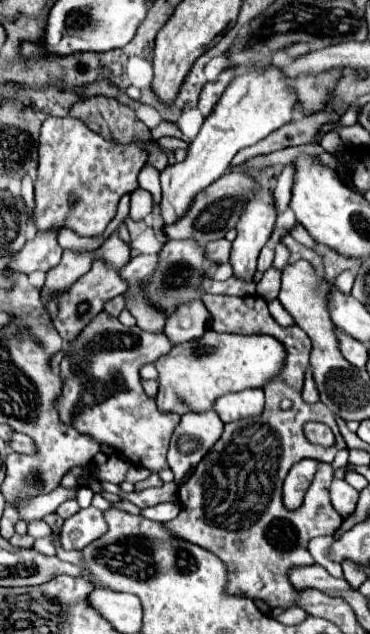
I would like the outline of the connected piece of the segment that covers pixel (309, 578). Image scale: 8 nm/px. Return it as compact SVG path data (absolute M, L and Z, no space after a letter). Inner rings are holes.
M309 565L309 567L295 567L289 571L291 573L291 583L297 589L305 589L305 587L313 587L319 591L335 591L335 593L343 593L343 591L351 591L353 587L347 583L347 579L335 579L327 573L327 569L323 569L321 565Z

